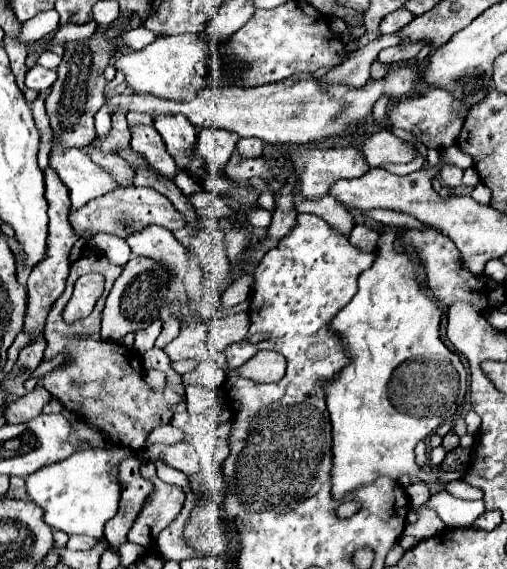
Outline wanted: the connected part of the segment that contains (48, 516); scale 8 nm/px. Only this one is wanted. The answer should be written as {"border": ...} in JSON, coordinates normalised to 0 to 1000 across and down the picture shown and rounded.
{"border":[[[237,784],[162,791],[130,805],[126,812],[91,819],[51,844],[55,872],[87,896],[87,917],[130,938],[170,938],[201,946],[205,921],[229,907],[237,882],[233,822],[245,805],[268,805],[264,791]]]}

